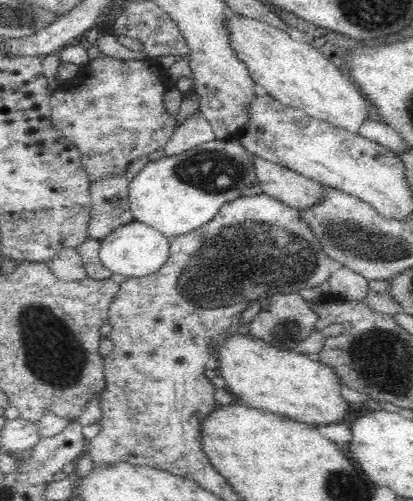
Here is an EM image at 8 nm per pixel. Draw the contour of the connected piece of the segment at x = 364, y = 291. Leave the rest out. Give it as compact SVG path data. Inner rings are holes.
M341 266L333 269L325 287L328 293L339 294L343 301L361 301L372 291L367 282L360 274Z

